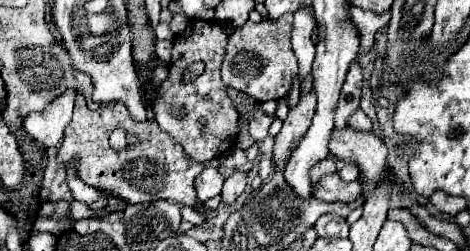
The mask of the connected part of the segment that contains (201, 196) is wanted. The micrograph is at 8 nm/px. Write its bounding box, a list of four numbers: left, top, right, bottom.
[194,167,224,203]

